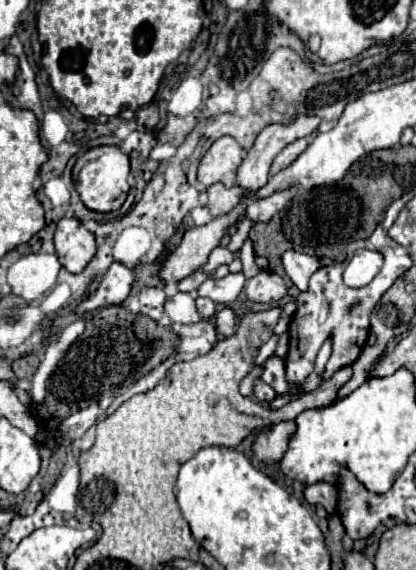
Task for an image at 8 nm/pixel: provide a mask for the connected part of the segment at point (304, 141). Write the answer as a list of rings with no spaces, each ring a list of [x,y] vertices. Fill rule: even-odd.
[[[316,132],[312,133],[309,136],[304,138],[300,138],[296,140],[296,142],[292,142],[292,144],[288,144],[276,158],[274,158],[274,162],[272,162],[272,170],[270,170],[270,174],[274,176],[274,174],[278,174],[282,168],[286,168],[288,164],[292,164],[304,150],[308,147],[311,142],[311,138],[315,138]]]

